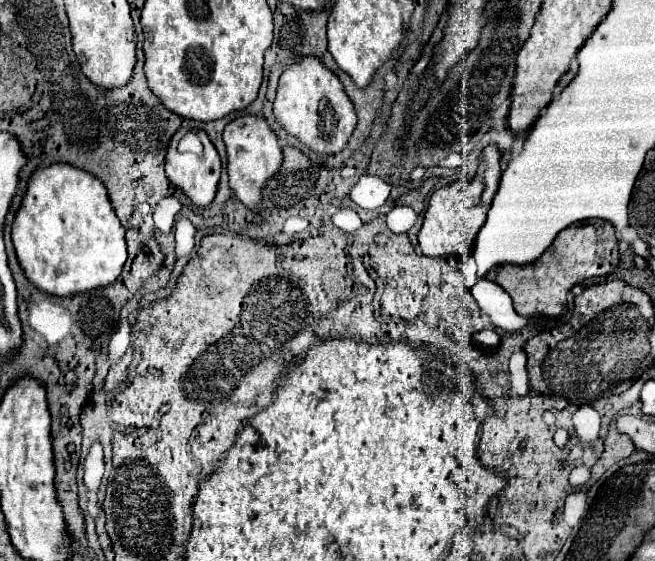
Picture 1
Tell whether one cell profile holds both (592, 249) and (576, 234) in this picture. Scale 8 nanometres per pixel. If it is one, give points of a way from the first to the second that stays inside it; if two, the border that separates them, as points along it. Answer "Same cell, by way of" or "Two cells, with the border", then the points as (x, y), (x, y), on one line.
Same cell, by way of (580, 250)

